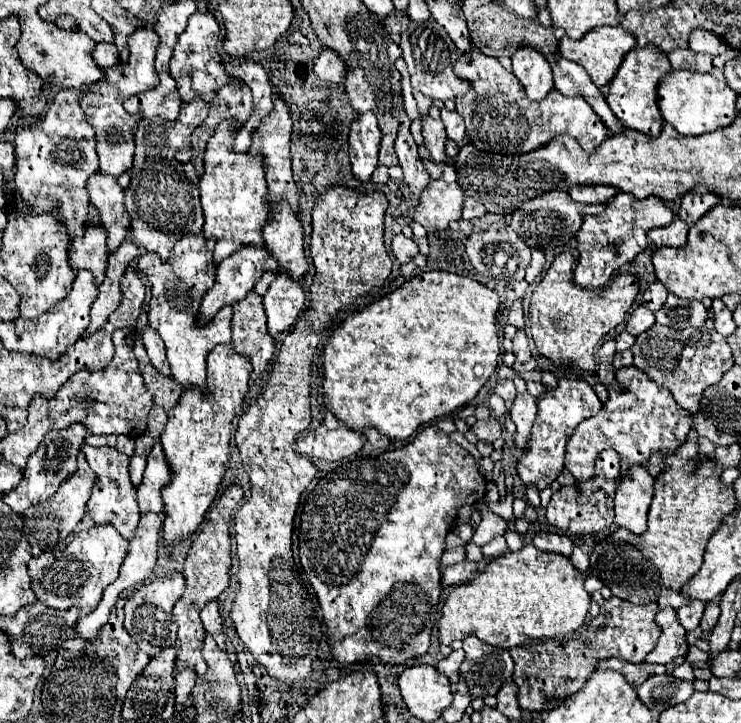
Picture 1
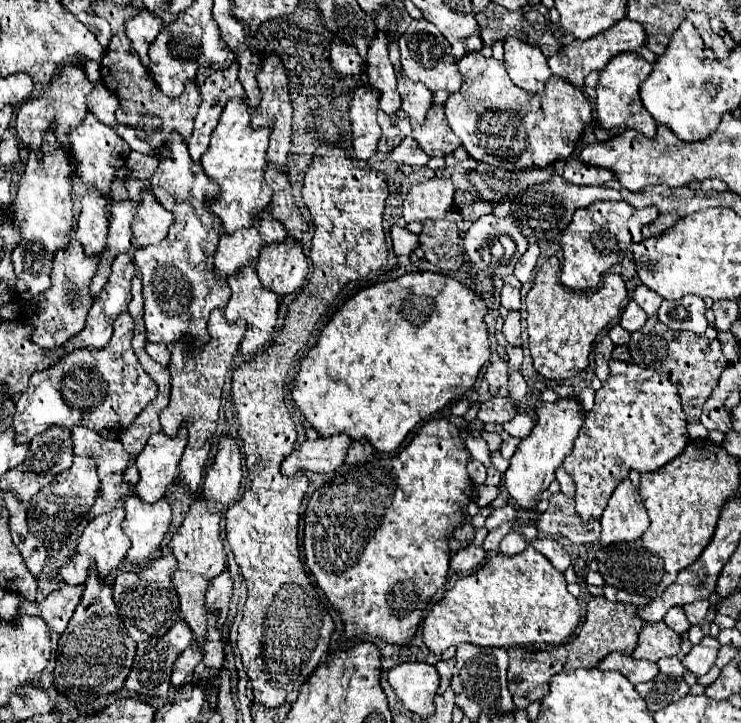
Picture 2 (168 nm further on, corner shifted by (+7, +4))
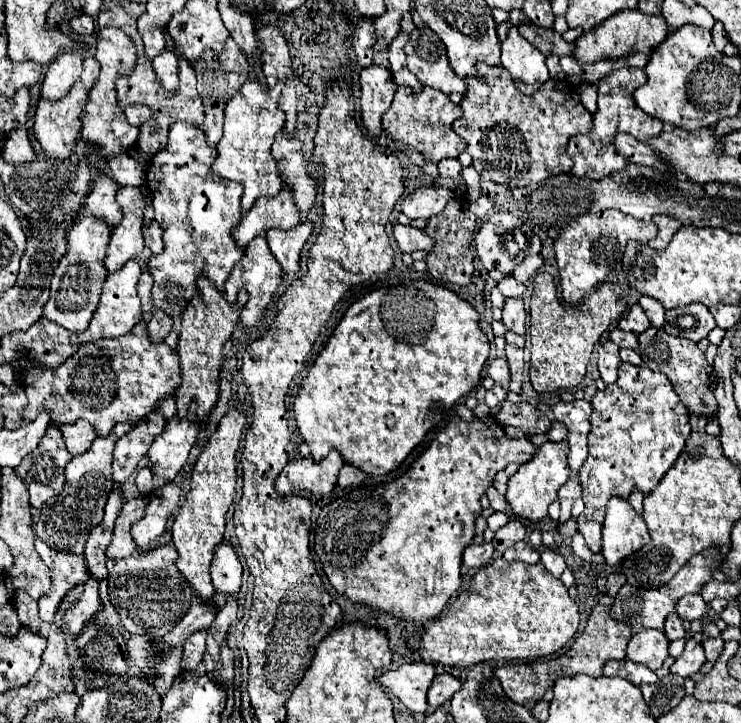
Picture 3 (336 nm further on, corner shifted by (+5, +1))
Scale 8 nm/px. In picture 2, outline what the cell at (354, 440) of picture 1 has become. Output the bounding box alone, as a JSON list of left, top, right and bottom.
[282,435,352,475]

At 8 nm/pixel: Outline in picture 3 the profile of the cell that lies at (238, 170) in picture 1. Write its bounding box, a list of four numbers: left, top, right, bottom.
[212,82,284,214]

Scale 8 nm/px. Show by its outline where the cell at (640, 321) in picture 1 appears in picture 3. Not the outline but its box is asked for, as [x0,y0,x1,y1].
[618,304,650,334]

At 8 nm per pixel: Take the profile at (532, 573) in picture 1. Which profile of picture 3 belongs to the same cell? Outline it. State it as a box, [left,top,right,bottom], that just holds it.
[420,558,580,668]

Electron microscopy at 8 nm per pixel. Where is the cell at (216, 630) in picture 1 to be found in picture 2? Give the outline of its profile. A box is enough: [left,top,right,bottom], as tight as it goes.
[206,569,232,609]

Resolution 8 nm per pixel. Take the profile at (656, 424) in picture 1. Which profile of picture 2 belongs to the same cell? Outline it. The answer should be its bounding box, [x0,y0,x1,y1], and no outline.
[564,361,690,521]

